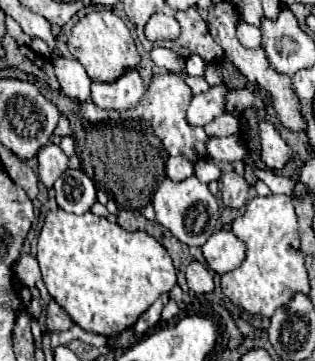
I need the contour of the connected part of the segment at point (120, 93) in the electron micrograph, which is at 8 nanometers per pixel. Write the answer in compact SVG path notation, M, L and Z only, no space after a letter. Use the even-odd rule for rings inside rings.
M138 69L126 71L122 77L118 77L112 83L92 83L92 101L102 109L116 109L124 111L130 107L136 107L140 97L144 95L146 87L140 77Z

